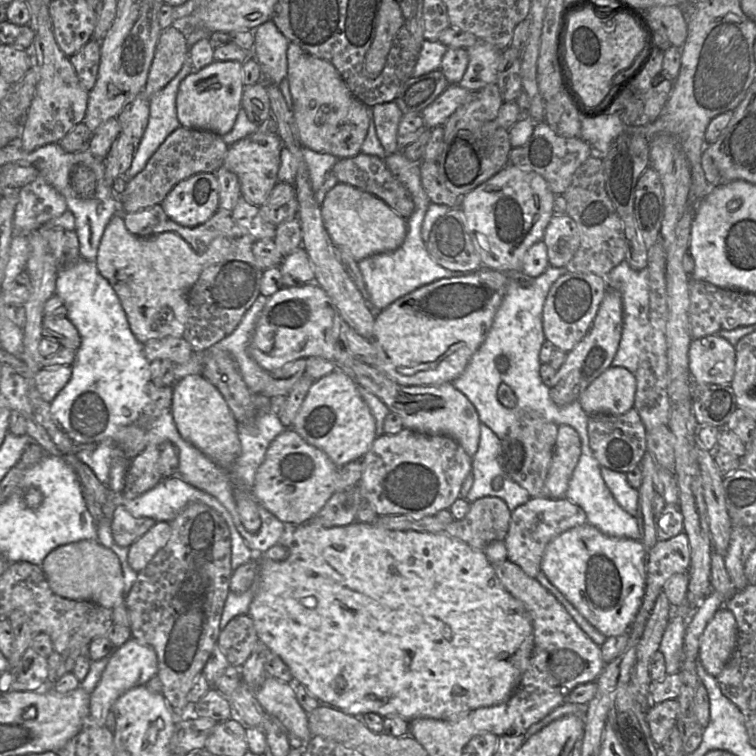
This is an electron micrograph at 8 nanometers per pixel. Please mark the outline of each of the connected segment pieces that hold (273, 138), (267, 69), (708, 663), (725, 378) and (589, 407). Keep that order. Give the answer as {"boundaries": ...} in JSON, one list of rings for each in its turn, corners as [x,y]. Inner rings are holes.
{"boundaries":[[[[260,128],[229,146],[222,166],[238,177],[241,195],[248,202],[261,206],[279,182],[278,171],[283,146],[278,134],[269,133],[265,128]]],[[[268,20],[254,30],[254,47],[252,56],[259,62],[263,78],[267,83],[279,85],[284,78],[287,78],[288,61],[287,48],[290,41],[280,32],[272,20]]],[[[724,605],[705,626],[699,639],[698,659],[705,671],[716,677],[730,659],[737,640],[737,623]]],[[[719,335],[692,339],[688,360],[694,383],[730,384],[735,373],[735,346]]],[[[611,365],[585,389],[579,398],[579,402],[589,416],[600,413],[621,415],[634,407],[635,392],[635,376],[624,367]]]]}

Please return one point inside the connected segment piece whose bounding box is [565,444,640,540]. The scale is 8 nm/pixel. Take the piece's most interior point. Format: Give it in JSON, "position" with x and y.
{"position":[587,489]}

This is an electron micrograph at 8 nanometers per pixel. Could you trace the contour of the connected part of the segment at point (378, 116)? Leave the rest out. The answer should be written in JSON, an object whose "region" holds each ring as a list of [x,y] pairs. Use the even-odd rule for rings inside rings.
{"region":[[[395,101],[372,106],[377,137],[387,155],[397,152],[397,131],[403,115]]]}

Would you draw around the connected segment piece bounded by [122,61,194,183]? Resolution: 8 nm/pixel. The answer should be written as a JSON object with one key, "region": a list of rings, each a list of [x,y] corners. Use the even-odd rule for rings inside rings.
{"region":[[[186,61],[177,75],[149,99],[149,118],[146,129],[137,143],[130,168],[122,176],[126,183],[144,169],[165,139],[180,127],[176,111],[176,98],[181,81],[194,72]]]}

